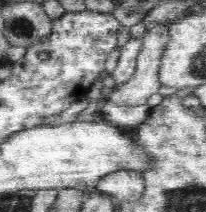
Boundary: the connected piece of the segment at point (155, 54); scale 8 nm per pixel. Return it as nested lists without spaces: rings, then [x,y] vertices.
[[[156,24],[155,27],[146,30],[141,41],[142,51],[138,55],[137,66],[134,75],[123,84],[118,85],[105,97],[119,106],[133,106],[146,104],[147,99],[158,93],[161,83],[159,69],[161,58],[169,43],[169,24]]]

